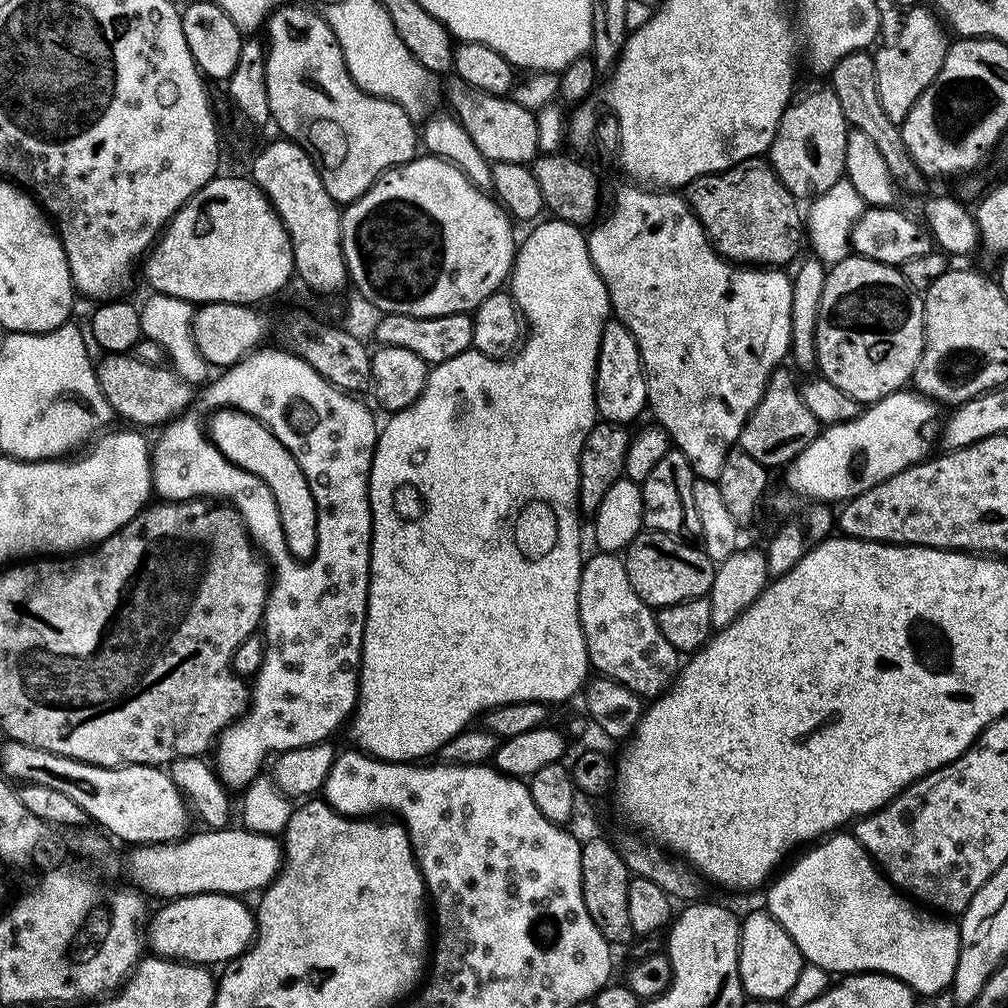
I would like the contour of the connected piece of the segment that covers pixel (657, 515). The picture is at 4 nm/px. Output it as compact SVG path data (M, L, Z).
M678 450L667 452L650 474L639 481L642 490L642 514L644 528L650 531L660 531L662 534L683 538L688 542L700 540L702 521L698 518L698 510L694 507L694 482L696 471L690 466L686 454Z

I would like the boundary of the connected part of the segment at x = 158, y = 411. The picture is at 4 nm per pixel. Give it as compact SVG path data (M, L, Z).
M114 352L103 357L104 361L95 365L96 381L106 398L108 407L112 409L117 417L129 420L129 425L144 426L140 424L157 424L163 426L169 420L175 420L192 405L194 399L193 385L187 384L177 372L173 372L171 367L163 366L156 362L141 360L139 355Z

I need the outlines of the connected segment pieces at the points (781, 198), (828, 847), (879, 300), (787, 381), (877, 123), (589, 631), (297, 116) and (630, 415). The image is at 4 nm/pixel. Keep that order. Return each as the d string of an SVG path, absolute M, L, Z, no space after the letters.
M767 159L744 160L724 172L699 176L687 185L686 199L713 248L737 266L788 266L800 252L802 208Z
M837 830L823 837L823 839L819 842L805 847L803 851L795 857L795 859L796 858L797 860L794 861L792 865L789 863L787 867L785 867L783 871L781 871L779 875L777 875L775 879L767 885L767 888L769 888L766 911L771 914L771 916L774 917L781 926L784 927L786 934L790 934L790 938L794 938L794 942L798 946L800 955L804 957L805 961L807 961L811 967L820 968L827 974L834 974L834 972L840 972L836 974L881 972L883 976L892 976L895 980L901 980L901 982L908 988L912 989L913 993L919 994L924 998L933 998L932 996L938 995L943 988L944 991L951 989L955 967L958 964L958 954L960 948L960 929L957 921L952 918L945 918L940 914L933 914L931 911L925 910L923 907L917 906L913 903L913 901L909 899L903 891L898 890L896 885L893 884L892 881L876 867L876 861L872 859L872 855L870 855L869 852L867 852L867 850L862 846L862 842L858 842L856 835L848 830Z
M849 254L844 261L827 269L816 327L816 363L823 379L850 394L850 398L860 401L861 405L875 404L901 391L911 381L923 349L924 298L910 287L899 267Z
M781 366L770 374L766 390L749 416L748 424L742 430L738 441L739 447L744 448L750 458L762 462L762 466L769 470L775 470L779 464L791 464L793 458L802 454L802 450L806 450L806 446L810 446L810 442L814 442L814 438L822 430L818 418L814 418L814 414L806 410L806 402L802 402L798 380L786 369L787 367Z
M869 51L851 52L846 58L842 58L832 68L830 73L830 87L832 92L836 93L839 98L839 102L842 105L843 116L846 117L851 127L856 128L864 132L876 144L878 151L882 154L882 158L886 160L886 166L892 175L897 187L903 191L906 190L912 194L918 194L925 190L927 179L923 172L913 159L910 158L909 151L906 150L905 140L901 136L900 127L892 123L890 118L886 117L886 112L882 109L881 99L878 97L878 84L877 84L877 68L875 57Z
M596 552L594 554L595 555L592 558L588 559L587 557L583 561L580 571L578 592L579 620L580 625L583 628L583 636L586 638L589 665L595 671L596 669L600 671L597 673L600 673L603 677L618 681L619 684L625 685L638 696L642 698L655 698L665 691L672 680L675 679L675 675L680 669L680 661L678 662L678 660L680 660L680 653L674 650L674 646L671 646L670 642L662 636L662 632L657 626L655 611L650 606L646 605L638 594L634 592L634 587L630 584L627 568L625 568L623 559L617 553Z
M288 2L268 16L267 28L265 86L271 119L276 119L277 126L284 131L281 133L287 139L299 141L307 148L330 198L334 198L341 206L353 204L388 169L416 159L418 128L412 125L413 117L393 100L372 96L356 85L354 78L350 78L334 31L330 30L327 20L319 11L311 12L300 4Z
M609 319L602 330L600 353L596 363L596 414L601 421L621 426L631 425L631 420L648 408L648 383L644 377L644 363L634 334L618 319Z

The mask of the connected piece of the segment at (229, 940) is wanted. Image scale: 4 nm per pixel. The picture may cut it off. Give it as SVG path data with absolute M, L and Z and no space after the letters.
M203 892L197 896L178 896L167 901L165 908L155 909L146 928L146 940L157 957L170 960L183 960L185 964L227 965L252 945L256 938L256 918L251 907L243 904L239 895L224 895L218 892Z

